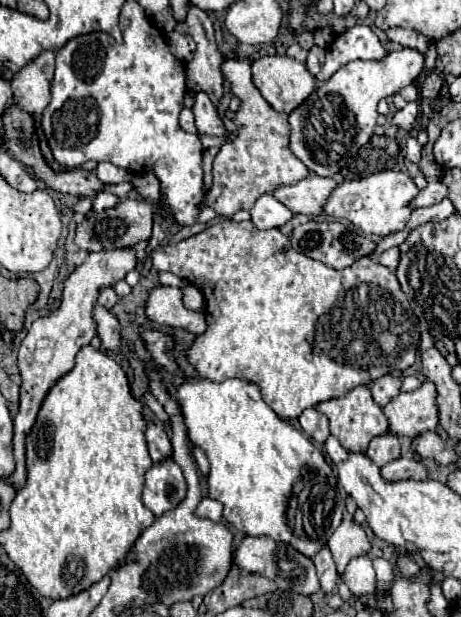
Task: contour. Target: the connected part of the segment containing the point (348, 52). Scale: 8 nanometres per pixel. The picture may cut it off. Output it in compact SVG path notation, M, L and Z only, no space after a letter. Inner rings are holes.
M354 25L346 29L342 35L338 35L334 43L326 49L326 63L322 65L322 71L316 75L316 79L330 79L342 65L350 61L380 61L386 55L386 49L368 25Z

